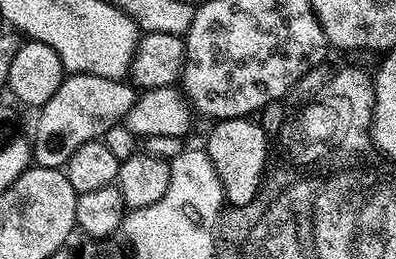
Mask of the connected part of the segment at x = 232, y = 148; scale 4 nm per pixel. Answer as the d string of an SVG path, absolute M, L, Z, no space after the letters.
M227 117L216 122L217 125L203 142L203 148L219 175L219 183L225 192L229 205L246 205L255 199L257 188L261 186L262 177L269 159L270 138L256 125L256 120L249 117Z

